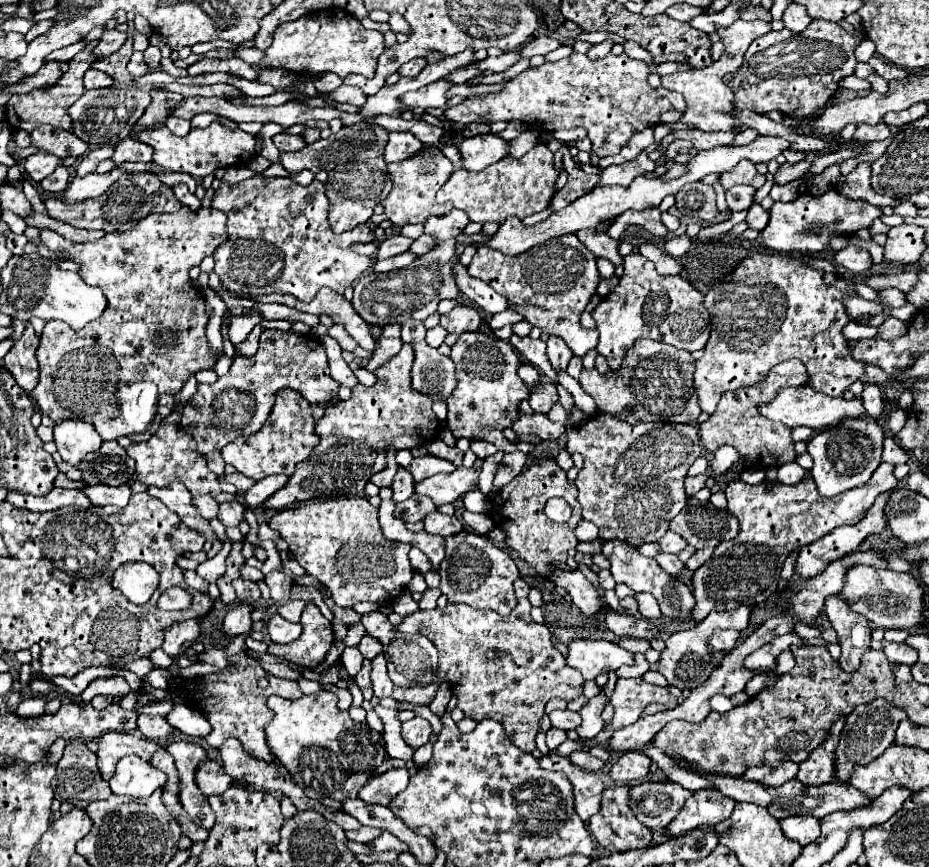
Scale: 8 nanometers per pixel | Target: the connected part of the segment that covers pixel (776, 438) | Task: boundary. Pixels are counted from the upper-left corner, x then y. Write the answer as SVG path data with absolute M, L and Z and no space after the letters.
M786 360L778 366L774 366L770 370L770 374L754 386L746 386L742 390L734 390L734 392L726 392L722 394L722 400L716 408L716 412L700 424L700 440L702 446L710 452L716 452L720 446L730 444L740 452L740 466L742 468L758 468L758 470L766 470L766 468L778 468L786 462L794 460L794 442L790 438L790 428L770 422L768 418L762 418L758 414L758 404L770 402L770 398L774 398L778 388L786 388L786 386L804 386L808 380L808 372L806 366L798 360Z

